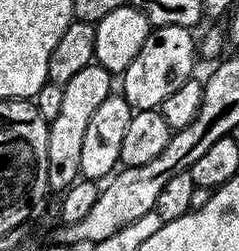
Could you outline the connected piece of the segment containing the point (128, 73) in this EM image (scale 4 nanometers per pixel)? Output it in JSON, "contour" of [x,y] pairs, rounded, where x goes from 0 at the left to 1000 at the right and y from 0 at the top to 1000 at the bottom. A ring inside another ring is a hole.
{"contour":[[[762,104],[640,108],[623,124],[611,167],[594,167],[594,199],[577,199],[561,247],[544,247],[544,263],[510,291],[510,378],[556,438],[665,434],[669,414],[695,406],[695,390],[711,390],[745,343],[762,343],[762,327],[808,315],[803,267],[828,243],[828,159],[803,139],[808,116]]]}

